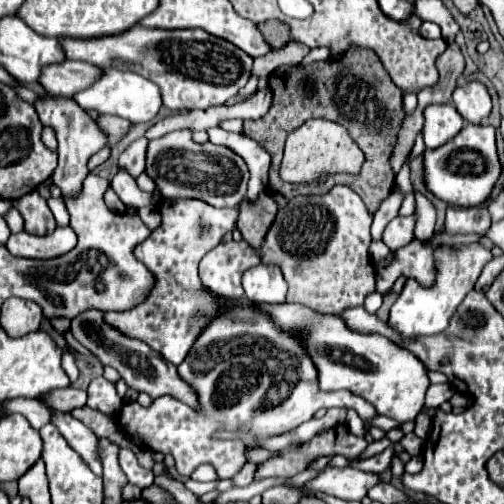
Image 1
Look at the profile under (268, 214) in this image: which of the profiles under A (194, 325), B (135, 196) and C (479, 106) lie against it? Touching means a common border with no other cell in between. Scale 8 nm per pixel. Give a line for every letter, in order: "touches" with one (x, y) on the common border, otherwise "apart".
A: touches (237, 218)
B: apart
C: apart

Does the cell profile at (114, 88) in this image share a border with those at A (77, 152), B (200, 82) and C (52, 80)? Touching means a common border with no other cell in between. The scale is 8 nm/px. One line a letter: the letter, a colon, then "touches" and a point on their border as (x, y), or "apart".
A: touches (79, 105)
B: touches (143, 77)
C: touches (90, 85)

